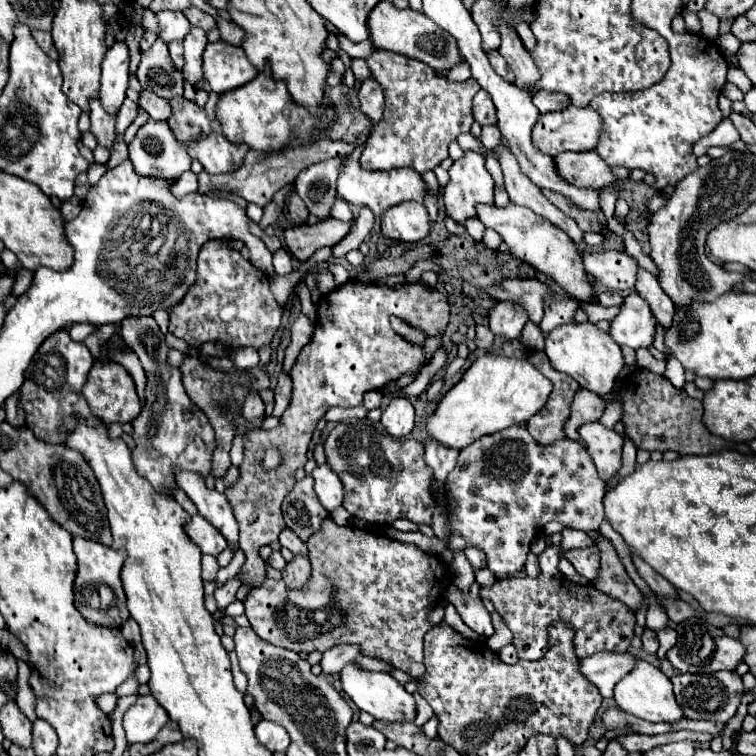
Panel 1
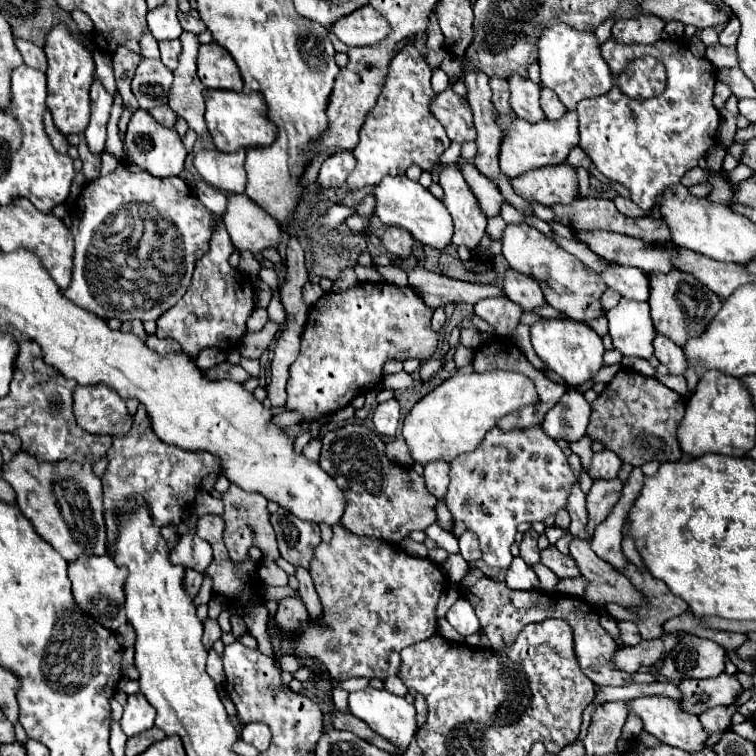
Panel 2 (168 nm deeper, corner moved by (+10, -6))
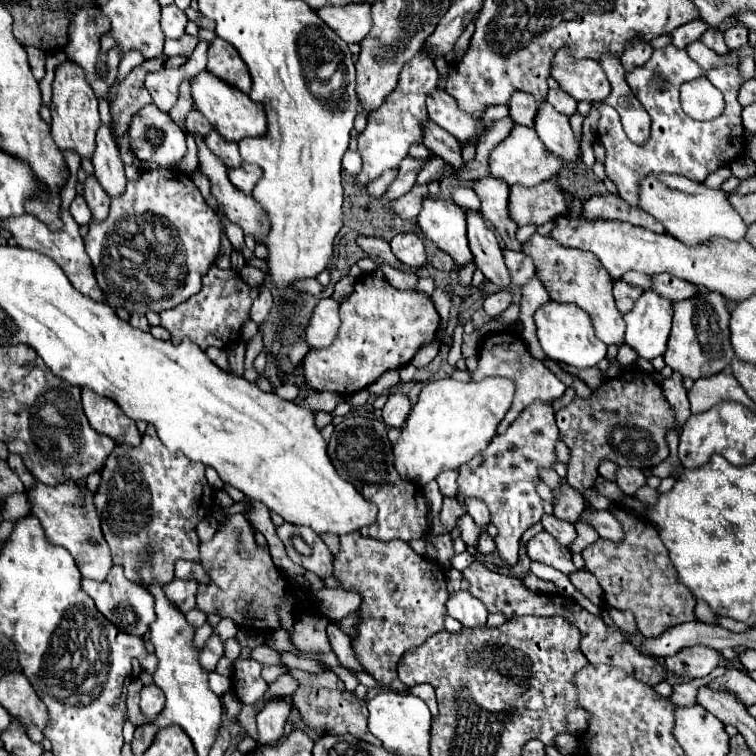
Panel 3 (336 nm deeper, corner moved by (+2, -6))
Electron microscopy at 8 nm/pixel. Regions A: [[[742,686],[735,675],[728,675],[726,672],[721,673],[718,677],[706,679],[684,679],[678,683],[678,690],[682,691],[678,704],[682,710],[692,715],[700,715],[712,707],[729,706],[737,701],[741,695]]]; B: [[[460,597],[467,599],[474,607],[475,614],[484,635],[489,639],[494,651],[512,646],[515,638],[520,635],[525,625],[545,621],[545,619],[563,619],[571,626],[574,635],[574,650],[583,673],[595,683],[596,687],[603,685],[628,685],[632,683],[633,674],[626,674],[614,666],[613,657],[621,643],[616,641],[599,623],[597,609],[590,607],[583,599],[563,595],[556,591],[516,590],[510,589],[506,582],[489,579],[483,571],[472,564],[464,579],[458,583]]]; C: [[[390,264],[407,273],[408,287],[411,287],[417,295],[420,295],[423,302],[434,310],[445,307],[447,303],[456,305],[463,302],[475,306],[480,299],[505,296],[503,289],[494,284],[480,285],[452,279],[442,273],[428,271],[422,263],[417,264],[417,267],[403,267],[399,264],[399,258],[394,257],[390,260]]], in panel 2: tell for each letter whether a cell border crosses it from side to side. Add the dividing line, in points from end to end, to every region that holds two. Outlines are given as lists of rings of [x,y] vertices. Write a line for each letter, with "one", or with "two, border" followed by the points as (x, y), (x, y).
A: one
B: one
C: one

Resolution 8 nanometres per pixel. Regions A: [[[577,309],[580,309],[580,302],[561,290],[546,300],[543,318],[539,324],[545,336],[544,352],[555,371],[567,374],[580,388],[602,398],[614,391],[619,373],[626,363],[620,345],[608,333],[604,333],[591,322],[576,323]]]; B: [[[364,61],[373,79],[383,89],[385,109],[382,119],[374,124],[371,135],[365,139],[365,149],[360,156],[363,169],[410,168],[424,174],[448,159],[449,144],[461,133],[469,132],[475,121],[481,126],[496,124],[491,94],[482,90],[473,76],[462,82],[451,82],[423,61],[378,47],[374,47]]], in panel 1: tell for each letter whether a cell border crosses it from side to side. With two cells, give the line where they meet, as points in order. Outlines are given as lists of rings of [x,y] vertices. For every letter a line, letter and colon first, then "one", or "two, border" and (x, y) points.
A: two, border (575, 323), (559, 325), (545, 336)
B: two, border (481, 90), (471, 101), (471, 114), (475, 120)

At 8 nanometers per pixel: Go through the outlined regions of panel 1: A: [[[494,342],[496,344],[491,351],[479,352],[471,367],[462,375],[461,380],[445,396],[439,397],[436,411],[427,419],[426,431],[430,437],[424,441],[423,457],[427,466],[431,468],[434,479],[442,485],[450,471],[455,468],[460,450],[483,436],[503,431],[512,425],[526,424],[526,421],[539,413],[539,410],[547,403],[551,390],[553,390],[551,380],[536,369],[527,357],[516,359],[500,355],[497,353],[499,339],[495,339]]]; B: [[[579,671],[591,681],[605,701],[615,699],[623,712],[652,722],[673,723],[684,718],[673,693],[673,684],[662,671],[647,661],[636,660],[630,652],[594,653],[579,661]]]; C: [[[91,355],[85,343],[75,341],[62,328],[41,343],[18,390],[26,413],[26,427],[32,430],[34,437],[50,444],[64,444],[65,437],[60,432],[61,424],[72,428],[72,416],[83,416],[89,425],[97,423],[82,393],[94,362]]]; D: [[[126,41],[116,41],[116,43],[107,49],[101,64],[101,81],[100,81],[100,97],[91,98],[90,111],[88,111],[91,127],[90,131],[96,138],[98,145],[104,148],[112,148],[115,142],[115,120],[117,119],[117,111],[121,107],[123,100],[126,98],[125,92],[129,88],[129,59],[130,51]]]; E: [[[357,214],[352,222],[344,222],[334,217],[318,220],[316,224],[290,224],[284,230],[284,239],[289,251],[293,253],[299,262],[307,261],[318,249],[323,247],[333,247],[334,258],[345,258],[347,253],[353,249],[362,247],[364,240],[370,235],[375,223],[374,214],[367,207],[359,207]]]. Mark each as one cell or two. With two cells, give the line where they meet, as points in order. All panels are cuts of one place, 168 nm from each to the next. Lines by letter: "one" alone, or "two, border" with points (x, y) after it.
A: two, border (429, 437), (434, 438), (447, 447), (459, 450)
B: two, border (636, 660), (634, 666), (614, 685), (612, 694), (614, 697)
C: one
D: two, border (100, 97), (101, 105), (109, 113), (116, 114)
E: two, border (352, 222), (349, 232), (333, 247)

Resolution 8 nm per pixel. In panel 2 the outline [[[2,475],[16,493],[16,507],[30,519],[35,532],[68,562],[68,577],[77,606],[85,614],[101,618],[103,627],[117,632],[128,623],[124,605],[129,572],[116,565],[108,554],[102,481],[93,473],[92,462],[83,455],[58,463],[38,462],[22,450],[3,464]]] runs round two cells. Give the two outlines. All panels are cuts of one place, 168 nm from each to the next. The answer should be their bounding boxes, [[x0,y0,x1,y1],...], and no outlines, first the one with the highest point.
[[2,450,108,563],[68,556,129,632]]

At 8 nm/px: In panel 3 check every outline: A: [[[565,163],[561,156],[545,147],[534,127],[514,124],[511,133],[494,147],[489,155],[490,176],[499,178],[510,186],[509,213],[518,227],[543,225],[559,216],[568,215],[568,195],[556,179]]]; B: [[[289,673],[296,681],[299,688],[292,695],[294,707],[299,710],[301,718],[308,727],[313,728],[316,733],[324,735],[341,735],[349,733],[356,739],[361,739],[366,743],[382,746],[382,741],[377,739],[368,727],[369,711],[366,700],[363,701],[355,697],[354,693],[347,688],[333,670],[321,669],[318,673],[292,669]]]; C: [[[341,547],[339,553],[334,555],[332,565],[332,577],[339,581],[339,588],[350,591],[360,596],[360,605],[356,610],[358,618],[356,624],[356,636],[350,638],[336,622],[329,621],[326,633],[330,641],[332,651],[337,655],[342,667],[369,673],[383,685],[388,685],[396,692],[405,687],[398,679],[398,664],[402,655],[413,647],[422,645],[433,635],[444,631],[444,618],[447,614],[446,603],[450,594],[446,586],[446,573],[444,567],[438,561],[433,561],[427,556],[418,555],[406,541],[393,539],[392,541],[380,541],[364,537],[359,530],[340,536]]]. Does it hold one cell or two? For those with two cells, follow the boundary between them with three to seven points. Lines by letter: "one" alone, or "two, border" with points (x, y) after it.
A: two, border (555, 178), (549, 178), (533, 185), (515, 183), (510, 186)
B: one
C: two, border (351, 638), (350, 647), (362, 669)

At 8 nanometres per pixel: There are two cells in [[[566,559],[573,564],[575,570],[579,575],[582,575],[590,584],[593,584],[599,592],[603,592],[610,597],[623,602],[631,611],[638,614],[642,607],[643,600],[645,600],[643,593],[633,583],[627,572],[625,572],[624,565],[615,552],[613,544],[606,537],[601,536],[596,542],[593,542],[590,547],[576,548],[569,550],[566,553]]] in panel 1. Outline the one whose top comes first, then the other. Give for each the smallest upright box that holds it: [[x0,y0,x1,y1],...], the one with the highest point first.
[[592,536,645,615],[566,542,600,584]]

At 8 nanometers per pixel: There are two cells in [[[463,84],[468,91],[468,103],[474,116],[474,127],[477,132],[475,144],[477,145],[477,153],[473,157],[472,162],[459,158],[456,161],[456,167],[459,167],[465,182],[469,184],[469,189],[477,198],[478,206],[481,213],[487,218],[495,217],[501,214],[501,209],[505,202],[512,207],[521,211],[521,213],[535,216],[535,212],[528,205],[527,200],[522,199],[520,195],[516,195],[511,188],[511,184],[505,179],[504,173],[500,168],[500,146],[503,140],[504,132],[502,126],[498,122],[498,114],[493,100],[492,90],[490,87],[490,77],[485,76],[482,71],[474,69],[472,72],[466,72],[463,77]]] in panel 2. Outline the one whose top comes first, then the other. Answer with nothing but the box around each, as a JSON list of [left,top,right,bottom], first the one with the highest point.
[[463,69,535,216],[455,158,506,218]]

